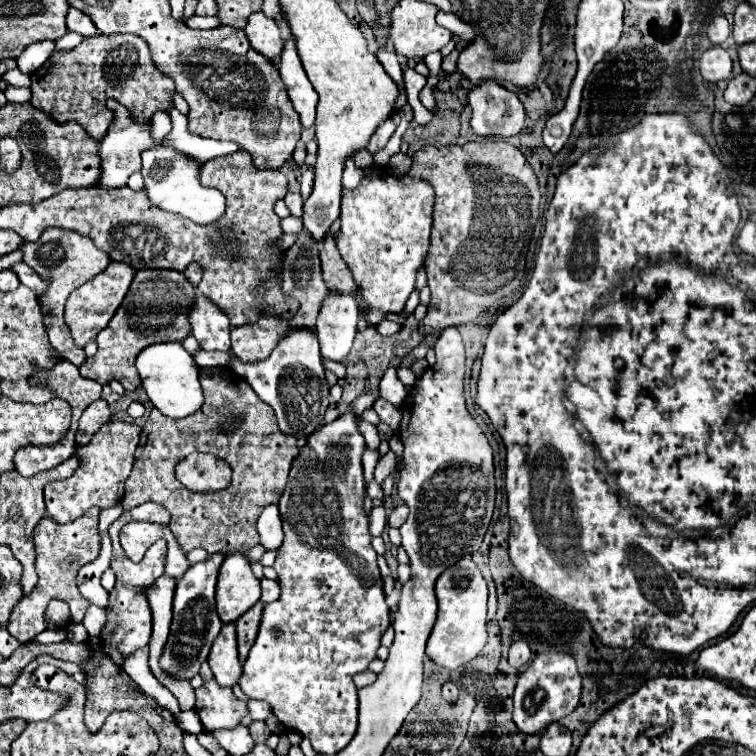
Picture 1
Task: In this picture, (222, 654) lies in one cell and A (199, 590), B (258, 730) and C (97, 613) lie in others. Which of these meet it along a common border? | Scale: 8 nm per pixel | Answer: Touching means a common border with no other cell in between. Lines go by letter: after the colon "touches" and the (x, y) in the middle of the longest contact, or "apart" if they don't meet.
A: touches (213, 641)
B: apart
C: apart

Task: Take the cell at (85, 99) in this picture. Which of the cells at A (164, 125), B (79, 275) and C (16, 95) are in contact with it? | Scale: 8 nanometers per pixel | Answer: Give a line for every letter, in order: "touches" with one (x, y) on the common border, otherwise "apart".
A: touches (156, 112)
B: apart
C: touches (31, 95)

